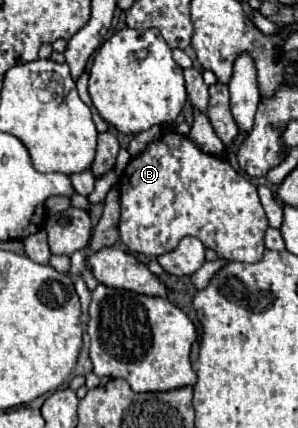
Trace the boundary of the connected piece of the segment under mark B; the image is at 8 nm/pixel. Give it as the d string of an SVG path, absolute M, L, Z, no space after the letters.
M175 123L163 125L163 131L153 139L143 153L133 157L119 177L121 193L121 219L119 237L133 255L155 259L163 253L173 251L185 235L199 237L207 249L213 249L221 259L227 261L259 261L263 255L263 231L269 221L259 203L257 187L237 173L225 159L203 153L187 135L177 133Z

